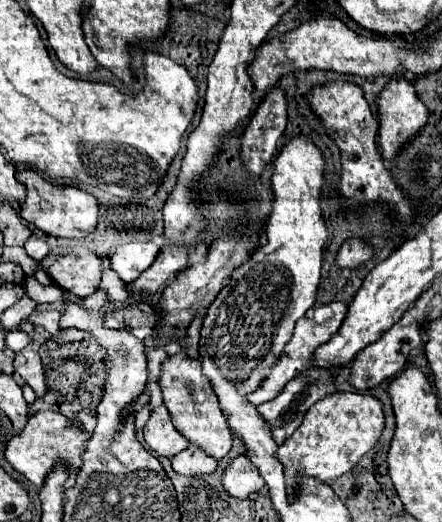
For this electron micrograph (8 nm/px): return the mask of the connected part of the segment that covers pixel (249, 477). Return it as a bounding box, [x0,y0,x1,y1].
[222,455,264,499]

